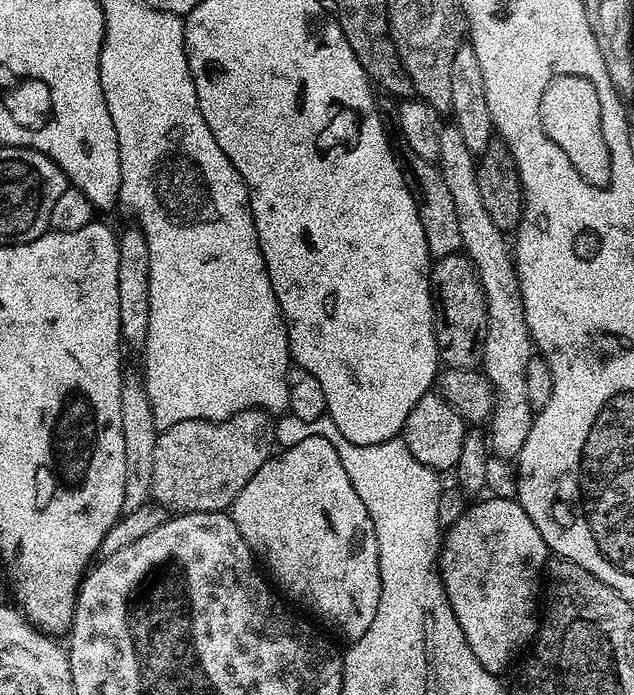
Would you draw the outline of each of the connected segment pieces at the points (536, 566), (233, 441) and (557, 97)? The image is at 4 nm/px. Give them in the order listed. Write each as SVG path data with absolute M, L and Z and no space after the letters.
M515 499L484 500L481 504L474 505L473 508L471 505L464 515L459 516L454 523L447 525L442 536L440 559L438 561L440 580L444 583L446 598L454 610L454 618L458 618L458 626L464 635L464 642L470 646L472 653L478 658L480 666L489 673L503 673L503 668L511 662L516 651L524 647L524 649L527 649L535 641L538 635L538 605L542 600L542 573L545 571L549 559L550 549L547 542L542 538L542 534L538 534L538 526L534 526L534 522L526 514L524 507Z
M258 408L225 420L178 422L157 435L151 499L176 514L231 509L242 486L274 455L275 444L273 417Z
M552 72L548 84L540 88L540 100L536 100L536 124L540 124L540 136L544 140L557 141L561 148L608 149L608 128L604 128L604 100L596 92L596 80L588 72Z

